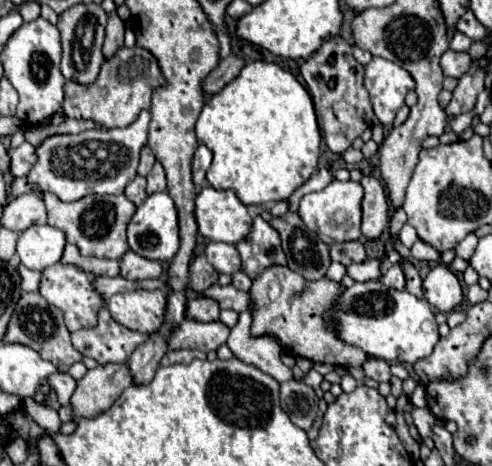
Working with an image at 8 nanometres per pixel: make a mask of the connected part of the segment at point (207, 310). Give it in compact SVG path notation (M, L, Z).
M198 296L198 298L188 300L186 316L192 318L192 320L200 320L200 322L212 322L212 320L218 320L218 316L220 316L220 306L218 306L216 300L212 300L212 298Z

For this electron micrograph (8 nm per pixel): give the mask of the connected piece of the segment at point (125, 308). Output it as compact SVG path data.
M136 290L114 294L106 302L112 318L122 326L152 334L164 322L164 308L166 308L166 292L164 290Z

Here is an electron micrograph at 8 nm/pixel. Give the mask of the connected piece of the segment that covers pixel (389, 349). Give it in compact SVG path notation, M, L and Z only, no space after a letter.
M364 282L346 288L332 308L324 312L326 328L336 334L344 344L364 350L368 356L382 358L386 362L398 360L406 364L416 364L424 356L432 354L438 340L438 326L434 314L426 300L420 300L406 290L386 288L382 282Z

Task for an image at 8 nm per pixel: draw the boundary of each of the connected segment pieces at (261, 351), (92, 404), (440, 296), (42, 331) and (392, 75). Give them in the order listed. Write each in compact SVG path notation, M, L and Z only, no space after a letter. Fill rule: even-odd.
M242 312L238 324L232 328L230 338L226 342L228 348L234 352L234 356L250 366L260 368L264 374L272 376L278 382L292 380L290 368L286 368L280 360L282 348L276 336L270 334L252 336L250 326L252 326L252 314Z
M104 364L94 370L88 370L82 380L78 380L78 388L72 394L72 408L76 420L92 418L102 410L110 408L124 388L132 384L132 372L128 364Z
M442 264L430 270L430 274L426 276L422 288L424 288L426 300L438 312L444 312L444 314L454 310L464 298L462 286L460 286L456 274L448 266L442 266Z
M30 292L30 294L20 296L16 310L10 318L4 342L20 342L20 344L34 348L36 352L40 352L44 360L52 362L60 372L68 372L68 368L74 362L82 360L80 352L76 352L76 348L72 346L70 332L64 324L64 312L60 312L60 308L56 308L54 304L48 304L48 300L40 296L40 292Z
M372 58L366 66L364 86L370 94L376 118L384 126L390 126L398 108L404 104L404 96L414 90L414 80L402 66L384 58Z

